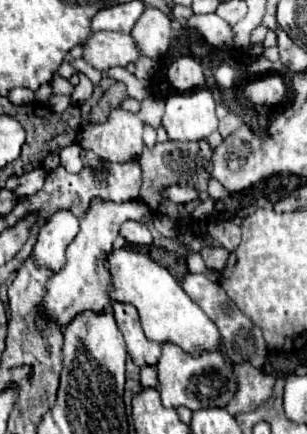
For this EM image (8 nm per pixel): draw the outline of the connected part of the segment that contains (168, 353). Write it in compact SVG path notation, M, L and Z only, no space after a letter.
M166 342L162 344L162 358L158 360L156 370L158 370L162 404L168 408L186 406L192 412L200 408L226 408L238 388L238 380L232 372L232 364L226 360L226 356L220 350L210 350L192 356L184 352L180 346Z

